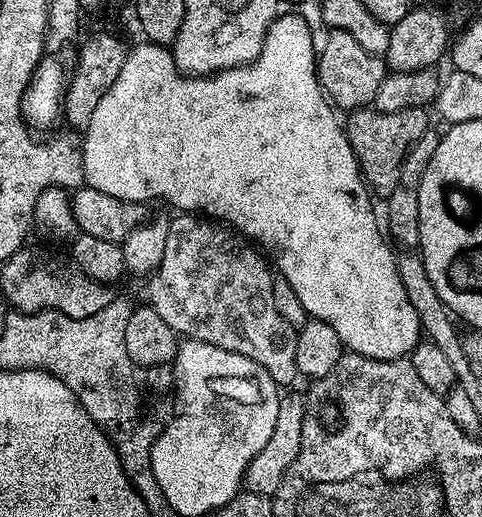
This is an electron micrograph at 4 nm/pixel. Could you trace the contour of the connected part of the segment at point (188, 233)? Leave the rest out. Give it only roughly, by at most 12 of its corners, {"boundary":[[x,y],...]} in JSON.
{"boundary":[[195,213],[169,221],[147,303],[181,337],[298,380],[269,261]]}

